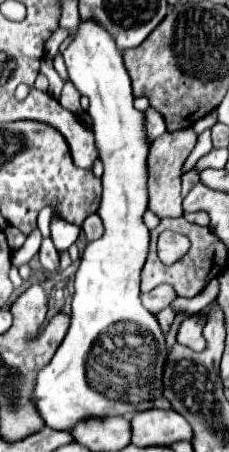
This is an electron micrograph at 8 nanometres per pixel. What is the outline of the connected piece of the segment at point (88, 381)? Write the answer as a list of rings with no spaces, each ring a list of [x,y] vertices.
[[[80,20],[78,28],[72,32],[72,42],[62,52],[70,82],[76,90],[88,96],[88,116],[92,118],[92,130],[96,136],[96,146],[100,160],[104,164],[102,176],[102,202],[98,216],[104,222],[104,234],[90,242],[80,258],[80,268],[74,280],[72,298],[72,322],[66,338],[56,350],[54,358],[40,368],[32,400],[44,420],[52,430],[70,430],[76,422],[84,418],[104,418],[104,416],[132,416],[136,412],[154,406],[154,400],[162,396],[162,370],[166,358],[164,334],[152,312],[144,310],[140,302],[140,270],[148,256],[148,228],[142,222],[142,214],[148,210],[146,192],[146,158],[148,158],[148,138],[144,130],[144,114],[134,108],[134,96],[130,86],[130,76],[122,62],[122,52],[116,48],[110,32],[94,20]]]

